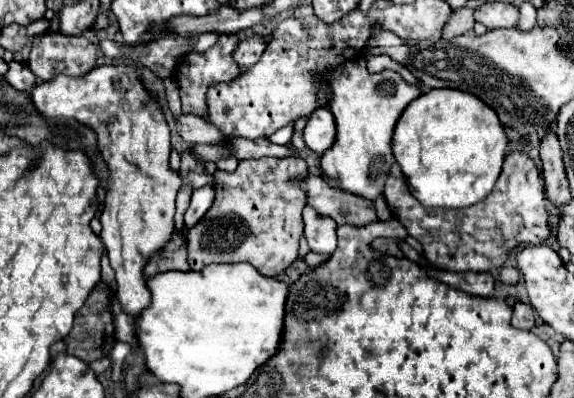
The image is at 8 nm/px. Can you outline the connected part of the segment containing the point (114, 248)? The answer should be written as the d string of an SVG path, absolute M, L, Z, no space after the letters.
M125 63L121 65L101 65L95 67L91 73L83 77L67 77L59 75L51 81L39 83L31 91L31 101L41 117L71 117L77 119L97 131L97 146L107 167L111 169L105 209L101 213L101 241L107 249L111 267L115 271L115 295L121 303L121 309L131 317L135 323L137 317L141 317L143 309L151 305L151 291L147 287L147 281L143 277L145 265L155 257L157 253L163 253L167 247L167 241L171 241L173 233L173 215L175 215L175 197L181 189L181 177L177 173L171 173L169 169L169 151L171 151L171 135L167 121L163 117L163 111L159 103L145 91L135 67L129 67Z

